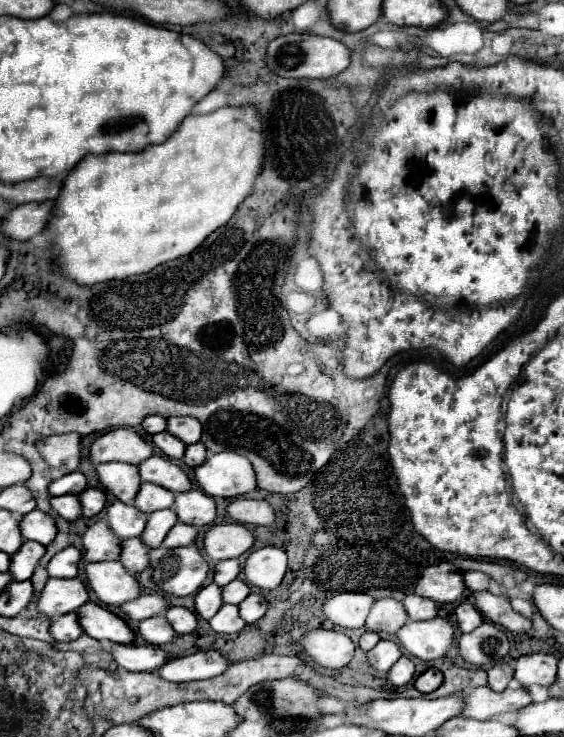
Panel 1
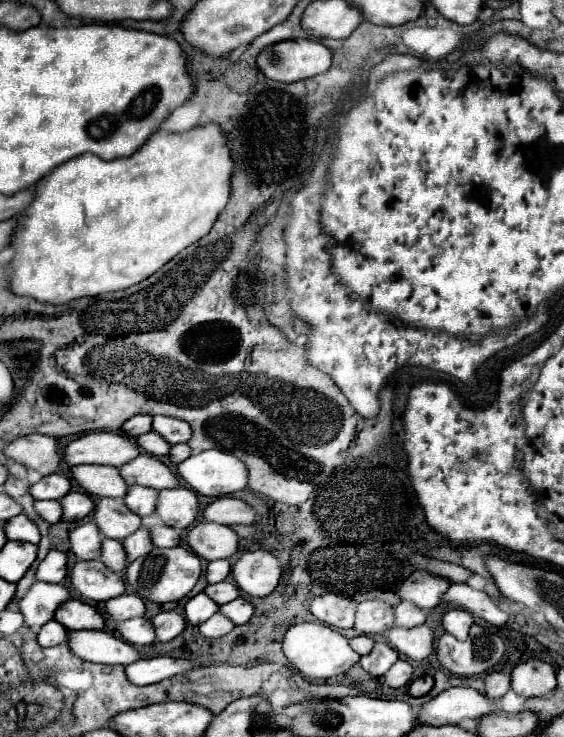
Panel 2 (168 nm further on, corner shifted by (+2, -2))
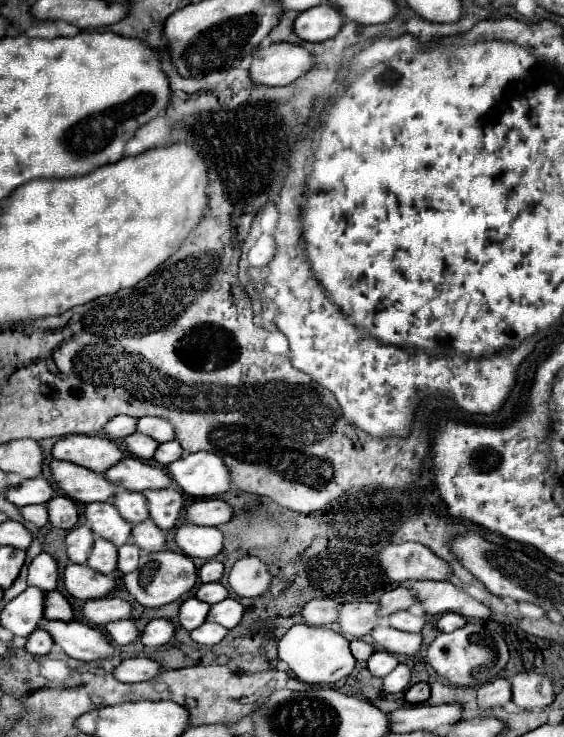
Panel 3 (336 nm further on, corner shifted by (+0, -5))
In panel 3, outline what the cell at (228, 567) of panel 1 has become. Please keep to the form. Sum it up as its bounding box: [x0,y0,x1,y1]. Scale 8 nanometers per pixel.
[198,561,224,583]

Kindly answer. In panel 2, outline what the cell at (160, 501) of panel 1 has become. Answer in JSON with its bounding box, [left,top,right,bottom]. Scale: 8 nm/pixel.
[124,486,158,518]

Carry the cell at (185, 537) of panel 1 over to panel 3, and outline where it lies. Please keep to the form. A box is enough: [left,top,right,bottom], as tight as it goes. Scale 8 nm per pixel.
[130,519,166,553]

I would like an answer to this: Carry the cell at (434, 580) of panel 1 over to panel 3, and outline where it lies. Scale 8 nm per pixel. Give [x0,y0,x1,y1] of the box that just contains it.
[378,587,414,617]

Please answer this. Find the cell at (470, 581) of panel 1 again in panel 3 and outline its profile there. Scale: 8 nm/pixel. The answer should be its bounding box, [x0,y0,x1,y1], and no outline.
[378,543,450,581]

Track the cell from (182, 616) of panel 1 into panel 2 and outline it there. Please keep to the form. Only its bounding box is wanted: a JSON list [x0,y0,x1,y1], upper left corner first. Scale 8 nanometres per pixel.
[152,612,186,642]

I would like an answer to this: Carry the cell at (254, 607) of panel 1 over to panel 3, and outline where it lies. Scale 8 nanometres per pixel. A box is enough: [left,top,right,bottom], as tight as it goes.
[208,597,244,629]

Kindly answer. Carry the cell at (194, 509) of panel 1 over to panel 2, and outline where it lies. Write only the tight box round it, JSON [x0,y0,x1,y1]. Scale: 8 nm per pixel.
[156,488,200,530]

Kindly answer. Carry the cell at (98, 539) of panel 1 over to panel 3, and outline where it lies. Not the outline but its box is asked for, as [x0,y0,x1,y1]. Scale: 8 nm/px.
[66,527,94,563]

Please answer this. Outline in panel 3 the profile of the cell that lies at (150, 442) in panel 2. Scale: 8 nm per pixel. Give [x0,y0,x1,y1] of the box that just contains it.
[124,433,158,459]

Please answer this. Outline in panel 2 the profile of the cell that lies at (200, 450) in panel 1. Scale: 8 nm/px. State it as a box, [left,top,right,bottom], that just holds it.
[170,444,192,464]

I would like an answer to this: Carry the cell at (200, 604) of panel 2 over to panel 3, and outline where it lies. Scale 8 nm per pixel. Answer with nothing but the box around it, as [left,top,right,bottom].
[178,599,210,631]

